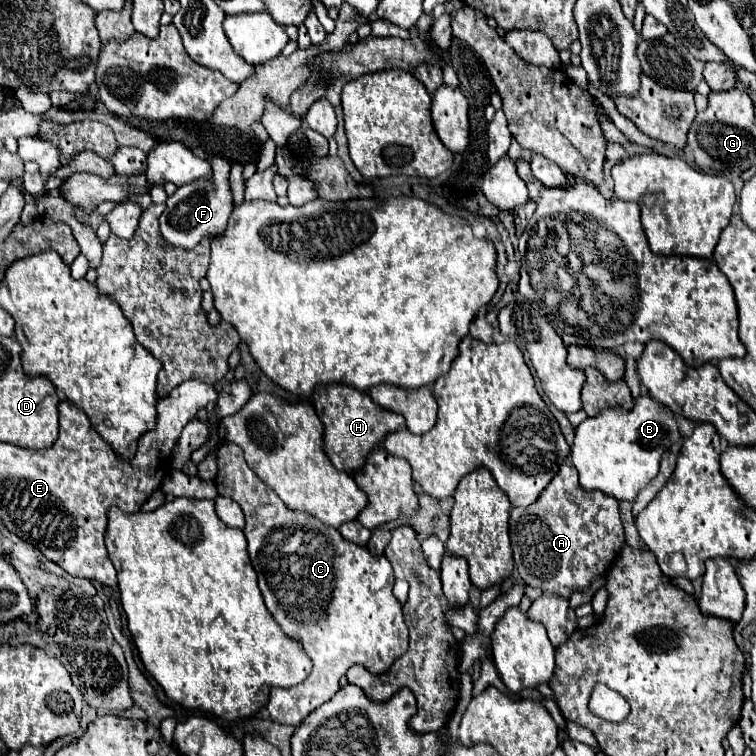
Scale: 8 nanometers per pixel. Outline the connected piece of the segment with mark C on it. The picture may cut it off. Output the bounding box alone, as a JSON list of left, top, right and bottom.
[217,441,409,725]

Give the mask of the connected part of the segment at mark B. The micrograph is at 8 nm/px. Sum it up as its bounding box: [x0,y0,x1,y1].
[571,397,679,501]

